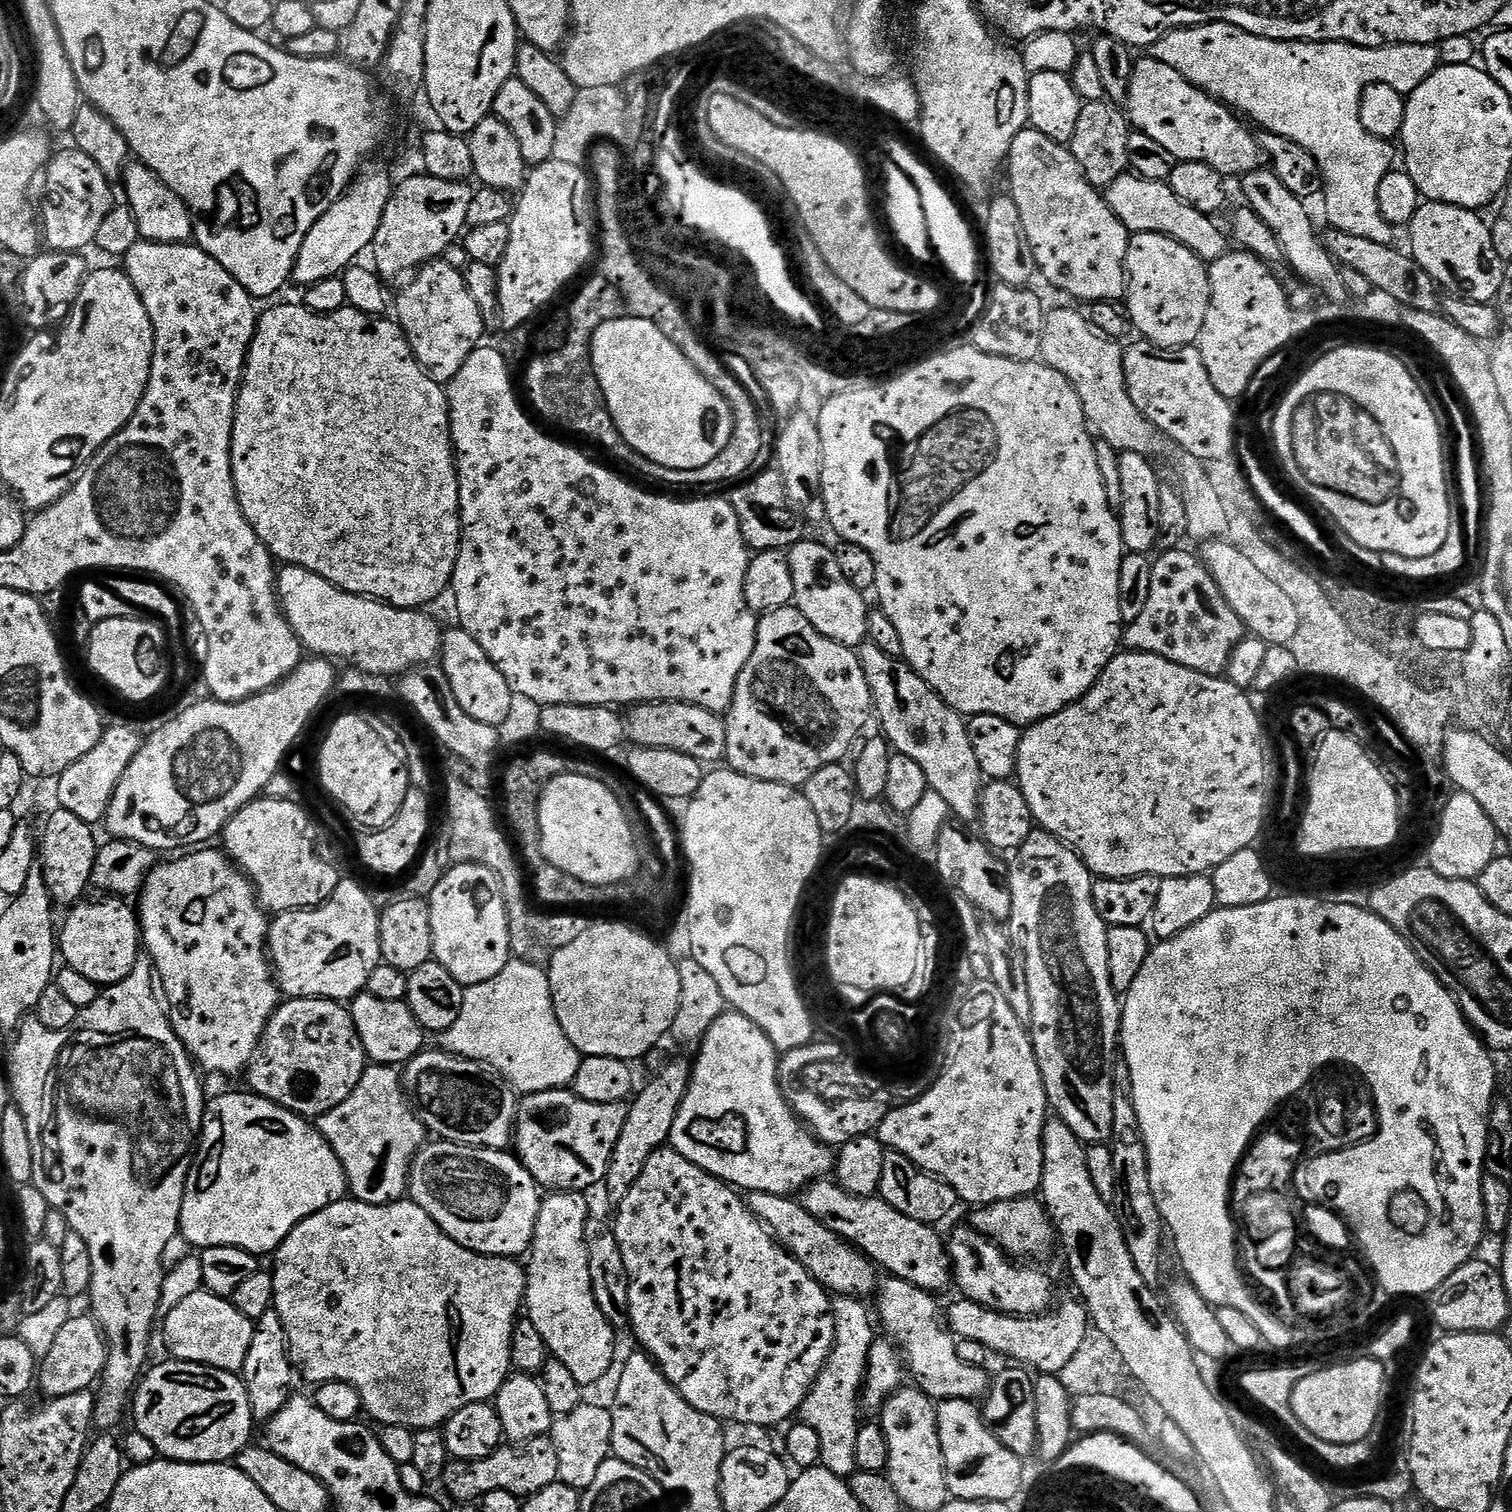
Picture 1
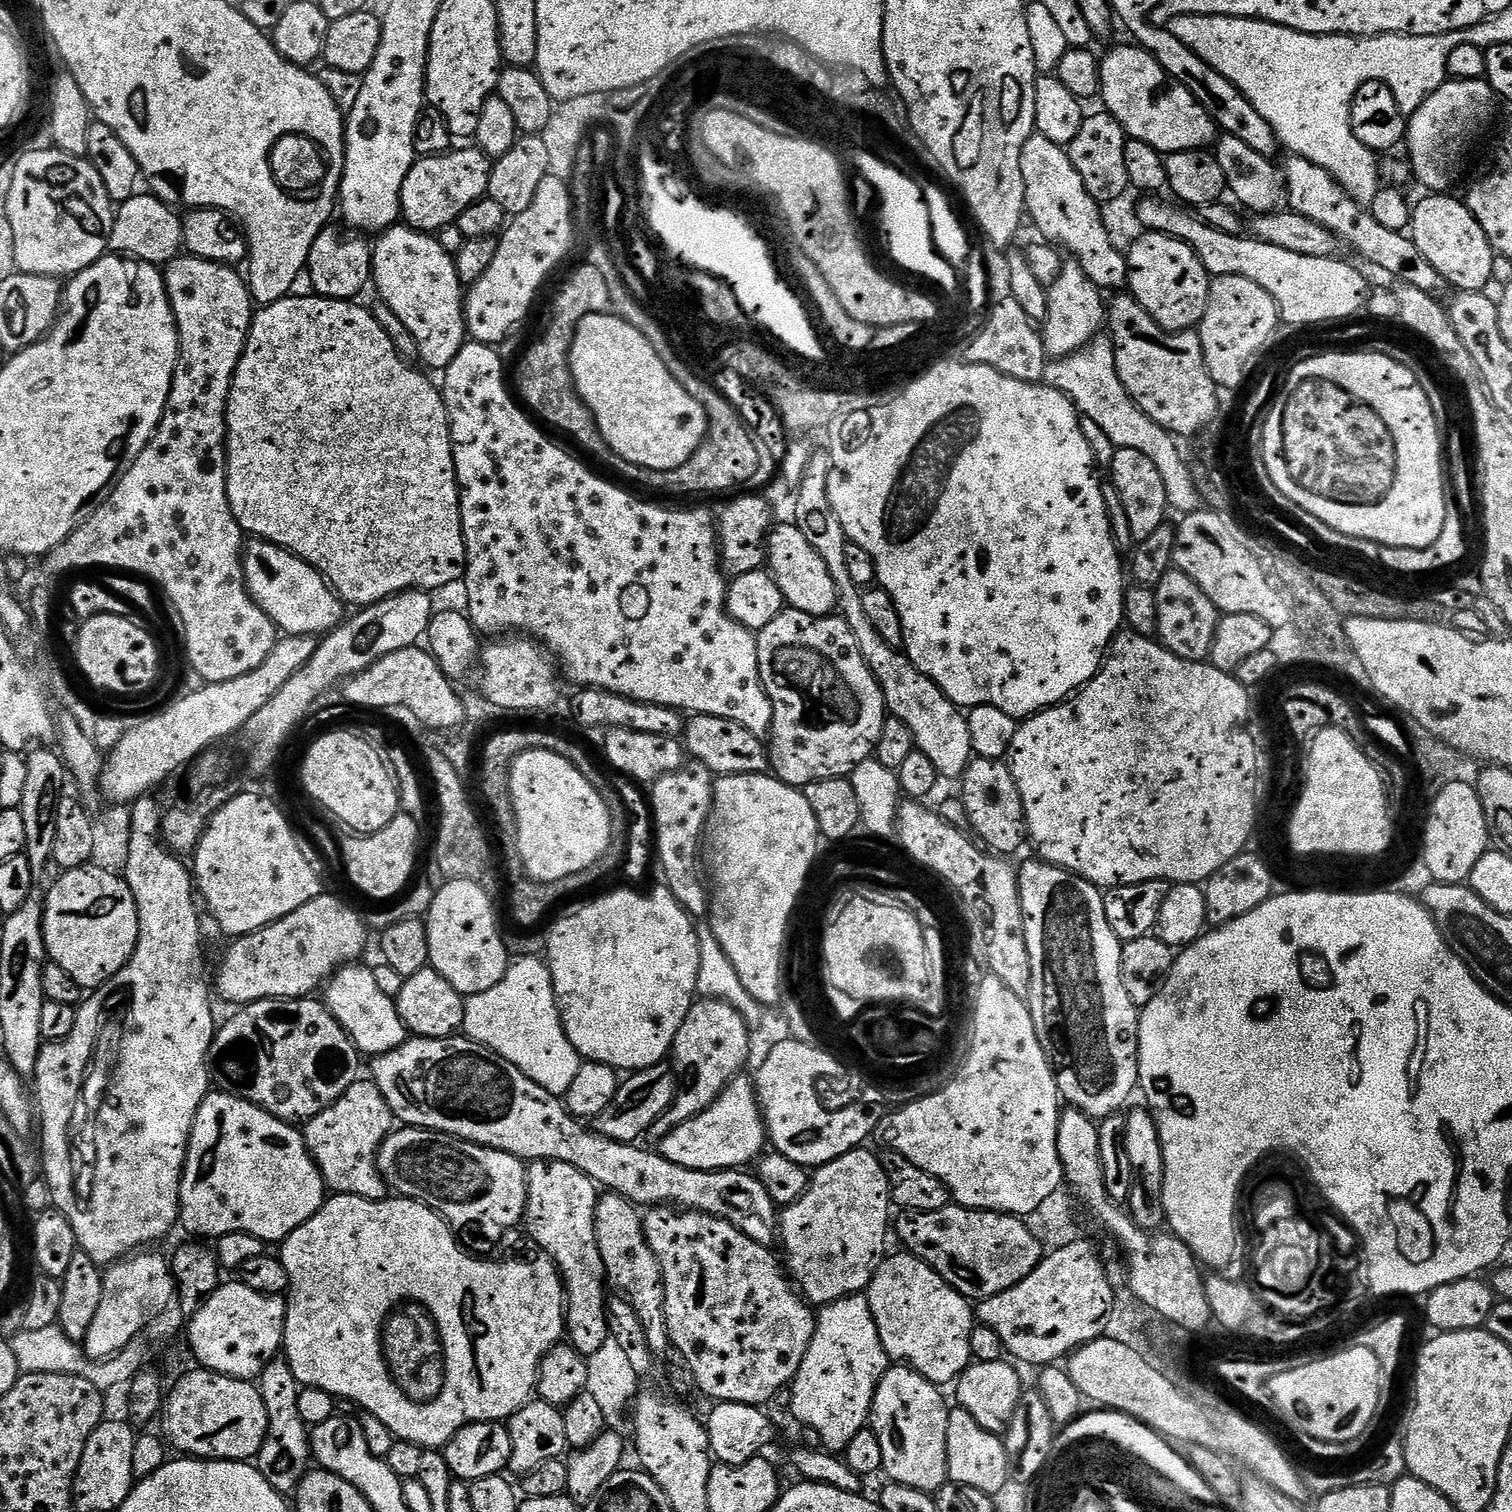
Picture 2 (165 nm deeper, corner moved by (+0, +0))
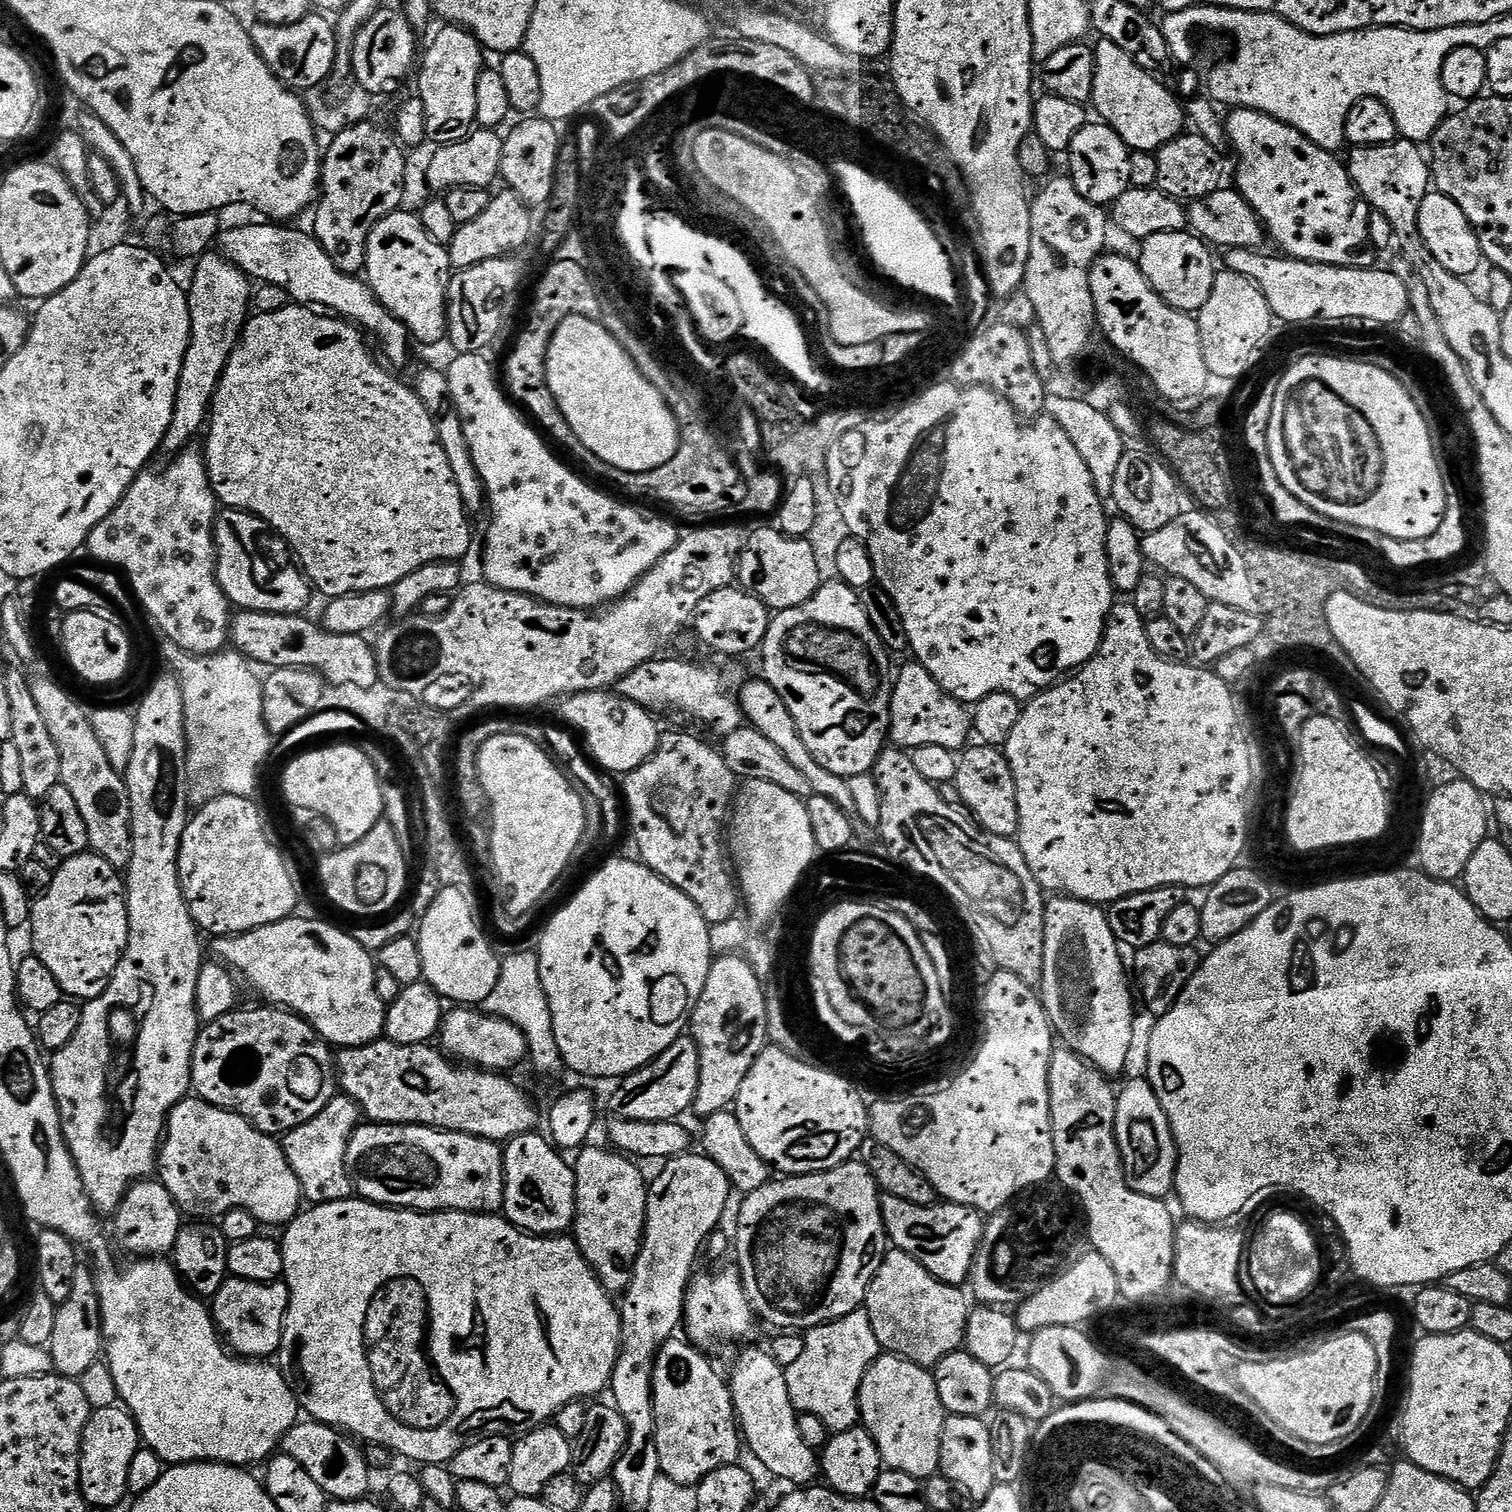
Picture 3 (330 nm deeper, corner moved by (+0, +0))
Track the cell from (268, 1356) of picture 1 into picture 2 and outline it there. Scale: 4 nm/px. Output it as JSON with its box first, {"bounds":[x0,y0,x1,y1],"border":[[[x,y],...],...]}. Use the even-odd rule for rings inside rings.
{"bounds":[255,1358,310,1494],"border":[[[283,1358],[271,1360],[258,1378],[262,1402],[268,1415],[268,1432],[264,1445],[255,1456],[256,1468],[281,1494],[295,1493],[300,1479],[310,1468],[310,1428],[300,1417],[300,1393],[302,1386],[294,1378],[288,1361]]]}

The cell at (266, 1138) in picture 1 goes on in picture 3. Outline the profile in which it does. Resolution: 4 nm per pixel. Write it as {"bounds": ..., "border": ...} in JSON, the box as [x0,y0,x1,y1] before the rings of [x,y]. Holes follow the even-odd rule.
{"bounds":[158,1098,302,1226],"border":[[[185,1098],[172,1107],[166,1135],[158,1153],[158,1179],[166,1186],[166,1190],[170,1190],[181,1213],[185,1217],[192,1216],[188,1218],[219,1218],[230,1210],[241,1208],[254,1214],[261,1225],[287,1226],[302,1211],[300,1183],[294,1170],[290,1170],[283,1143],[277,1137],[259,1132],[238,1113],[216,1108],[199,1098]]]}

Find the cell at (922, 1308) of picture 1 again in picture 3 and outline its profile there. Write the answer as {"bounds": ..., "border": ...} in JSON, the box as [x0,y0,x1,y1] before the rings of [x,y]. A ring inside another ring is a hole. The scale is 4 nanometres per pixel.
{"bounds":[863,1250,970,1370],"border":[[[892,1250],[870,1282],[863,1311],[867,1312],[870,1326],[874,1326],[874,1338],[878,1338],[885,1353],[932,1370],[942,1358],[964,1348],[970,1303],[969,1297],[960,1291],[957,1285],[943,1284],[931,1276],[926,1266],[910,1258],[910,1254]]]}

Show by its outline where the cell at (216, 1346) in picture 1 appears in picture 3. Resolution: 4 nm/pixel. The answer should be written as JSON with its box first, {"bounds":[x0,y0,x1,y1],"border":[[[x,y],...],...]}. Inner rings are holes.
{"bounds":[211,1278,288,1358],"border":[[[228,1278],[216,1296],[211,1297],[212,1318],[216,1321],[216,1329],[229,1349],[241,1358],[272,1358],[279,1353],[280,1344],[284,1340],[284,1319],[288,1313],[288,1285],[283,1282],[275,1284],[259,1284],[249,1280]]]}

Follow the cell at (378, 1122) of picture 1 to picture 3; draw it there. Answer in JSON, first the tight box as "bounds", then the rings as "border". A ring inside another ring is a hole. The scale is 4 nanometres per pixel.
{"bounds":[283,1094,362,1205],"border":[[[337,1094],[310,1122],[298,1126],[283,1137],[284,1153],[290,1162],[290,1170],[300,1183],[303,1199],[309,1205],[350,1200],[354,1185],[348,1174],[348,1147],[350,1138],[362,1123],[360,1107],[349,1096]]]}

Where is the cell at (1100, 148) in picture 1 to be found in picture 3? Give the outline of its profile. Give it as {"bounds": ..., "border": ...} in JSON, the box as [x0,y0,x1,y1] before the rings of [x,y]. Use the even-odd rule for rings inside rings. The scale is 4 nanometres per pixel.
{"bounds":[1066,122,1133,206],"border":[[[1089,122],[1074,134],[1074,142],[1070,142],[1066,159],[1068,159],[1067,175],[1071,177],[1078,194],[1087,202],[1101,206],[1116,203],[1126,190],[1132,187],[1130,182],[1130,158],[1133,149],[1115,130],[1103,122]]]}

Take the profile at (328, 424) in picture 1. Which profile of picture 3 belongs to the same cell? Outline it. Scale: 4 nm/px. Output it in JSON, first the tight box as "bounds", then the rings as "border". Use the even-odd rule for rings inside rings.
{"bounds":[206,302,472,598],"border":[[[295,302],[289,303],[288,307],[282,310],[256,312],[255,315],[249,319],[248,323],[245,324],[244,333],[240,336],[240,343],[237,344],[235,350],[230,354],[230,362],[224,368],[220,384],[216,387],[216,393],[212,399],[210,423],[206,428],[206,437],[208,436],[208,448],[206,447],[208,477],[212,483],[212,489],[216,491],[217,501],[219,501],[224,508],[236,508],[240,512],[251,512],[252,515],[264,521],[269,529],[273,528],[278,535],[284,536],[285,542],[296,551],[296,556],[300,559],[300,561],[298,561],[299,567],[302,569],[304,575],[308,577],[313,589],[315,589],[319,595],[321,592],[324,598],[341,596],[342,594],[354,594],[355,592],[369,592],[370,590],[391,590],[396,587],[398,582],[402,582],[402,578],[406,578],[406,574],[414,574],[414,570],[418,570],[422,566],[437,564],[440,560],[450,560],[453,562],[463,561],[463,556],[472,548],[472,528],[468,525],[470,513],[462,502],[462,494],[458,490],[458,482],[454,482],[454,470],[450,470],[450,461],[446,458],[446,453],[442,451],[442,442],[438,442],[438,430],[434,430],[434,418],[430,418],[426,406],[422,406],[422,398],[418,398],[415,387],[408,385],[407,388],[398,377],[391,376],[391,374],[387,372],[389,369],[385,367],[379,359],[376,361],[375,358],[372,357],[372,352],[368,349],[367,342],[369,343],[365,333],[357,328],[355,324],[335,314],[321,314],[311,307],[301,306]]]}

